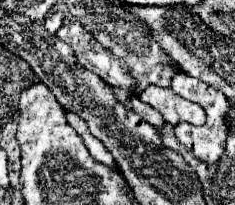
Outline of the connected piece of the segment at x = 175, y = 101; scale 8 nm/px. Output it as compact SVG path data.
M148 87L140 93L140 101L152 105L158 109L166 123L178 125L180 121L192 123L192 125L204 125L206 113L200 105L186 101L184 97L176 95L172 89L162 89L162 87Z

